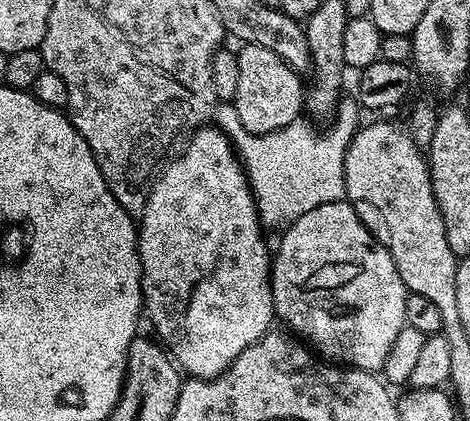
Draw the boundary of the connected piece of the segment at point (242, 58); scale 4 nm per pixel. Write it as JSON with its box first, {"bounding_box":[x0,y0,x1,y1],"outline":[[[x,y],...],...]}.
{"bounding_box":[232,44,303,133],"outline":[[[242,44],[240,46],[237,58],[239,59],[239,87],[235,87],[235,95],[232,104],[239,115],[239,123],[247,127],[247,131],[252,133],[270,133],[276,129],[282,129],[298,120],[303,113],[303,85],[301,89],[302,78],[275,51],[267,51],[267,47],[258,45]]]}

